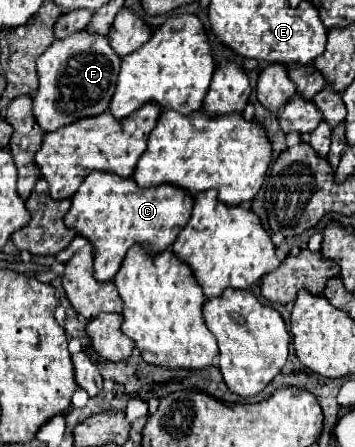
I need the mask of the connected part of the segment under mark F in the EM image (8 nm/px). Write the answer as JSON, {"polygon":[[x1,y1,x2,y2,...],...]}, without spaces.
{"polygon":[[84,30,68,36,66,40,54,40,36,60,36,72,40,86,32,98,32,108,42,132,48,134,66,124,72,124,74,120,98,116,108,110,110,96,114,94,114,84,120,72,120,56,114,56,106,36]]}

